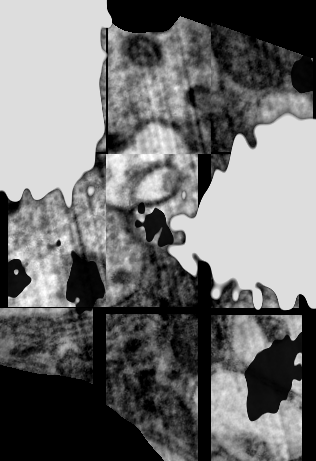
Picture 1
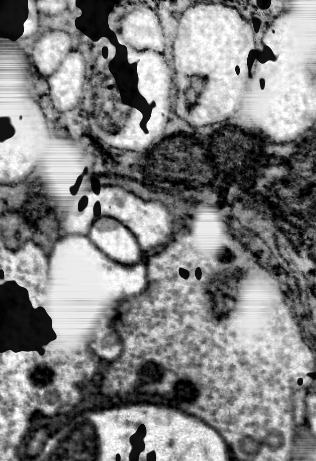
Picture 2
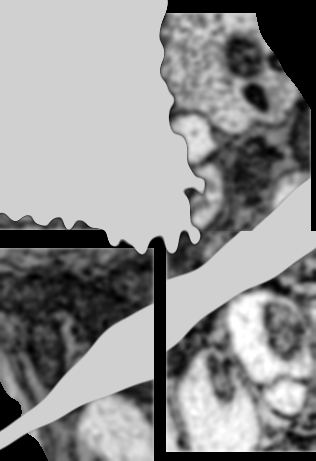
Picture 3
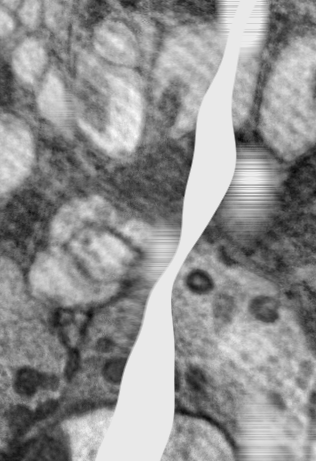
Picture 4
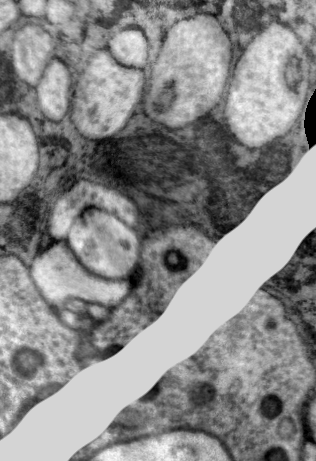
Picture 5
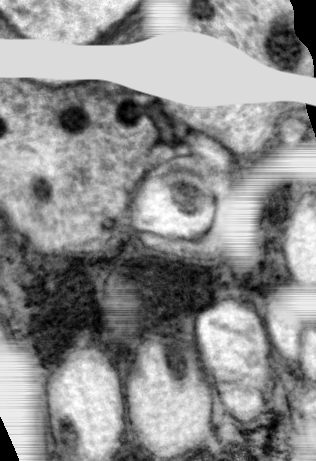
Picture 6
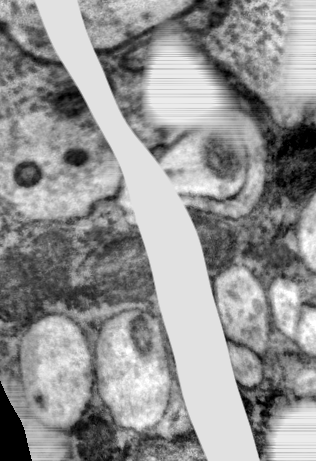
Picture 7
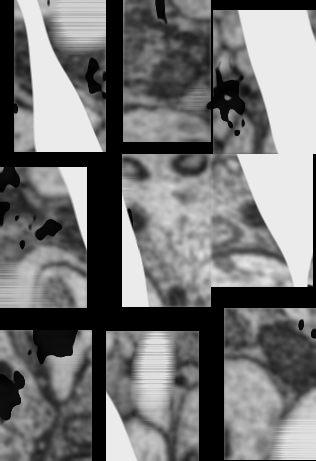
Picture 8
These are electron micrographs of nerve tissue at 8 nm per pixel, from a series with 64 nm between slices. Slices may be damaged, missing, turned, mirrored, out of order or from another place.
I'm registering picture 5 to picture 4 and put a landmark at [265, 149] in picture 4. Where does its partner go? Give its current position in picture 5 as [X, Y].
[234, 128]

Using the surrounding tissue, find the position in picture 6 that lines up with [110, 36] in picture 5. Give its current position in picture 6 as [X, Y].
[268, 414]

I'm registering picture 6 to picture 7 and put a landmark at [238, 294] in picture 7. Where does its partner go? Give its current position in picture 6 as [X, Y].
[226, 324]

